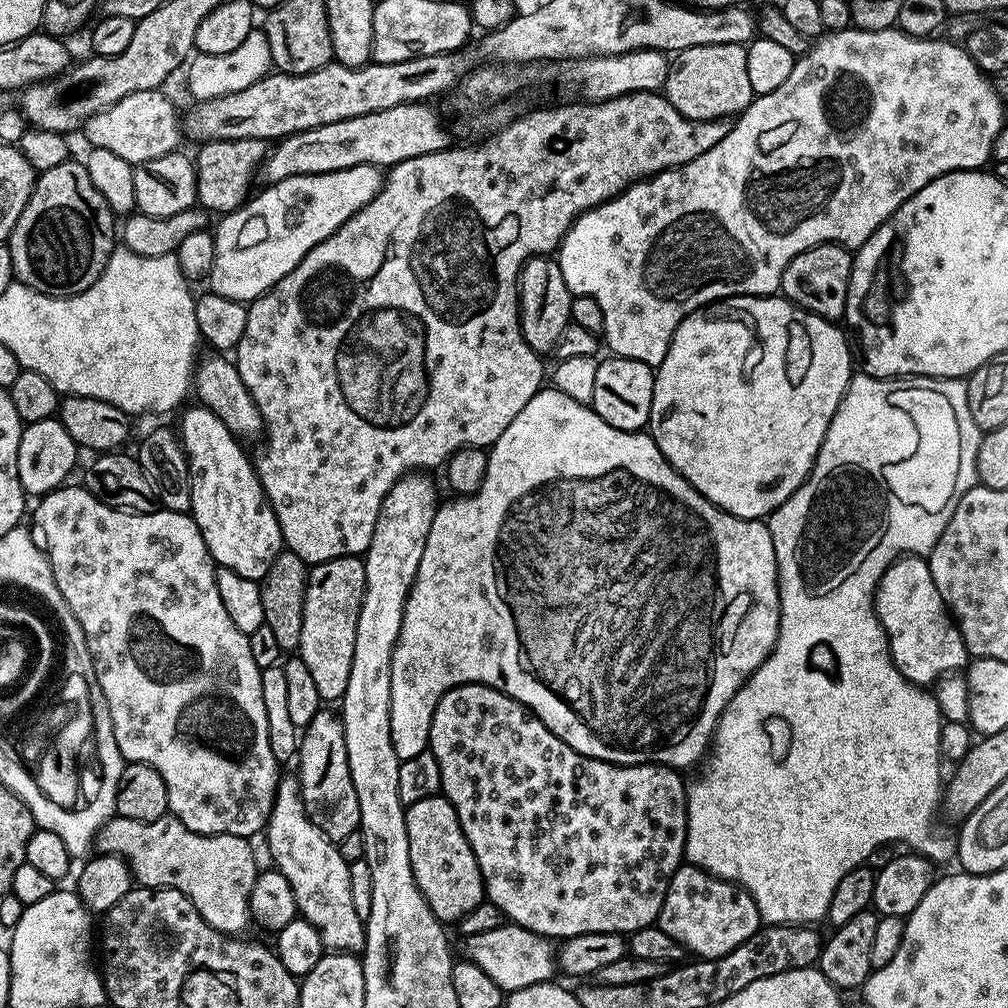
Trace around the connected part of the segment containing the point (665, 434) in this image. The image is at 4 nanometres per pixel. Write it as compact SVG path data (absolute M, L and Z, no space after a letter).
M776 294L729 296L709 304L707 308L701 308L699 312L691 312L674 330L666 358L662 358L655 369L654 402L650 406L650 418L646 425L652 441L680 476L686 478L686 482L690 482L690 486L701 492L714 507L743 520L760 520L771 516L773 510L794 495L804 485L804 479L811 474L818 450L826 438L826 430L838 410L838 402L842 402L844 391L854 375L852 352L844 337L845 329L840 327L839 323L815 316L813 312Z

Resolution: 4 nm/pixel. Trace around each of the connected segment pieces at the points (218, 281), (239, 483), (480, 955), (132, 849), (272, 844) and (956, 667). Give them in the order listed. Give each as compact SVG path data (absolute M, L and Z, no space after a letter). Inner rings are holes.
M358 165L349 169L334 170L332 173L310 174L309 176L290 176L276 183L269 183L264 189L251 197L243 206L219 217L220 225L214 228L216 253L210 277L211 291L241 302L251 302L270 291L318 242L330 238L351 216L358 214L376 197L384 185L385 173L374 165Z
M203 406L185 407L178 435L188 459L188 477L192 483L192 511L198 530L221 568L234 570L242 578L260 582L274 558L284 548L278 518L256 476L253 461L240 449L241 441Z
M505 922L498 930L486 930L486 934L474 934L463 941L463 955L474 966L482 966L482 971L507 994L522 990L522 986L543 984L557 975L558 965L554 944L547 936L526 930L522 926Z
M171 814L154 822L115 815L100 827L94 848L106 856L124 857L137 885L178 890L194 902L194 910L214 930L225 936L240 936L253 923L250 890L258 875L256 856L248 844L245 837L234 834L198 834Z
M285 775L276 786L276 797L272 803L272 812L268 816L266 825L266 837L268 836L268 852L272 855L275 871L281 872L290 882L294 890L297 913L303 919L309 920L318 930L325 949L337 952L363 953L364 950L364 926L366 921L358 918L358 910L354 910L354 898L350 894L350 870L349 861L342 858L339 847L328 839L318 826L310 822L310 818L304 813L304 800L300 796L300 781L295 775Z
M904 554L893 560L878 582L874 607L884 627L892 660L910 683L932 686L945 674L967 669L968 647L942 602L942 594L938 594L938 586L934 586L934 574L930 574L925 557Z

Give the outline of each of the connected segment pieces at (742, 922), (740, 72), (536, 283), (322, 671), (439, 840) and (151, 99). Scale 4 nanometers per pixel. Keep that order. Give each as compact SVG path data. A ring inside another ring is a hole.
M684 862L670 878L658 927L666 930L666 934L670 934L670 938L674 938L693 957L717 960L760 931L762 921L758 906L754 906L754 898L750 898L745 888Z
M729 44L723 48L711 48L710 46L690 46L690 50L682 50L675 53L671 57L668 73L666 74L666 82L662 89L662 95L670 102L670 106L674 106L674 110L678 110L678 114L682 114L688 120L722 120L725 118L735 117L737 114L744 111L749 104L752 103L754 97L750 90L750 78L746 75L746 54L747 47L743 44Z
M551 255L529 256L520 267L518 299L520 302L520 329L528 345L541 354L551 353L556 347L562 330L572 318L572 291L562 278L559 259Z
M343 556L313 564L308 569L306 598L302 606L302 638L298 658L306 662L321 701L338 702L350 682L350 662L354 662L354 633L366 586L364 561L360 556Z
M437 794L430 798L422 798L422 802L407 805L404 817L406 834L410 838L410 866L414 870L414 882L418 882L418 890L422 890L430 910L441 922L459 922L470 910L474 910L474 906L485 903L486 897L474 850L470 850L470 842L466 842L466 834L458 822L454 806L445 796Z
M138 90L134 94L126 94L114 106L94 114L84 124L82 135L89 141L87 142L93 148L102 150L114 150L118 158L126 158L126 162L131 164L145 164L150 162L150 158L162 158L166 154L177 151L181 147L180 136L182 137L182 116L176 113L176 108L172 105L172 100L168 96L163 96L160 90Z

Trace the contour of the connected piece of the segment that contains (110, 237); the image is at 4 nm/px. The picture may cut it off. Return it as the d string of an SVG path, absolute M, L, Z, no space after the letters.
M70 158L58 166L50 166L50 170L37 175L36 184L32 187L30 198L26 202L22 214L18 214L18 222L14 222L14 230L8 235L6 243L12 259L13 277L19 283L26 285L27 288L38 290L47 296L81 296L100 277L106 262L112 256L112 251L118 247L118 224L115 224L112 219L114 219L112 207L106 202L106 198L102 198L102 194L98 194L98 186L94 186L94 182L90 182L90 174L83 162L79 159L76 160L76 158Z

